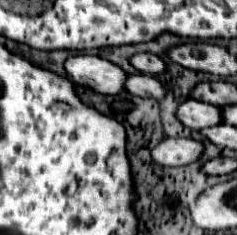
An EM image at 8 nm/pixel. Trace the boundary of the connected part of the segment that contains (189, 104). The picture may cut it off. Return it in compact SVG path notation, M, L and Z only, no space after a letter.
M185 99L183 103L179 103L177 107L177 119L189 127L189 129L205 129L205 127L213 127L221 123L221 109L203 101L195 101L195 99Z

